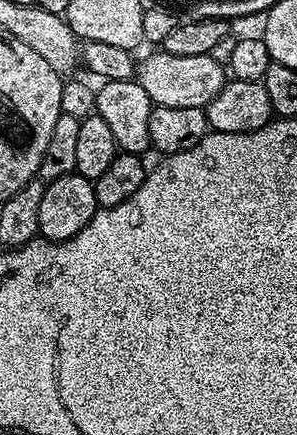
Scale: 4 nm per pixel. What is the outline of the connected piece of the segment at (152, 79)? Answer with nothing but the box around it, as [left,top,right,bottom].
[135,49,227,108]

